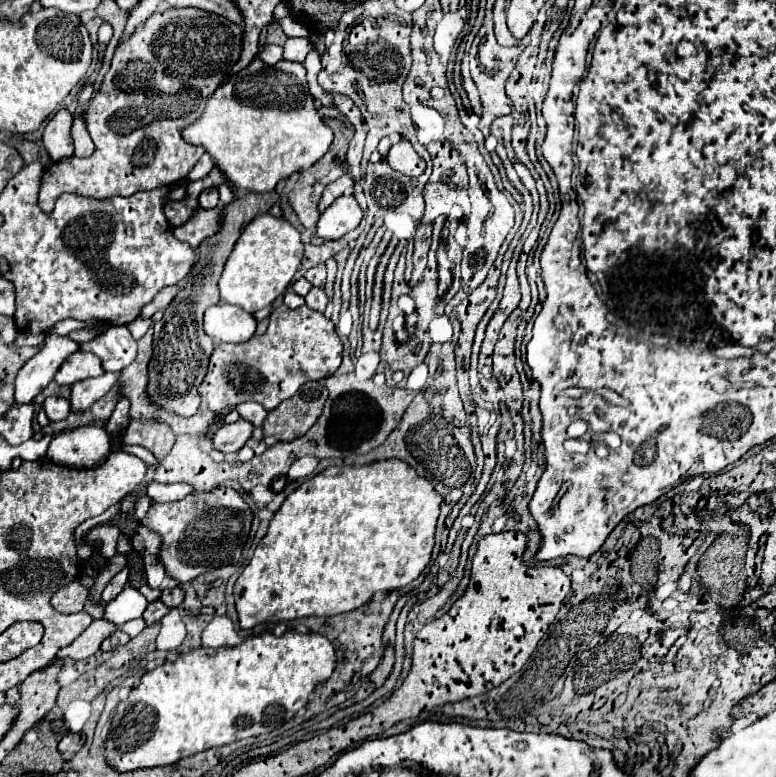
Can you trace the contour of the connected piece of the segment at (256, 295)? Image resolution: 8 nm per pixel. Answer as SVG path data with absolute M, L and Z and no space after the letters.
M259 215L253 219L235 243L231 259L227 259L225 269L219 279L221 301L243 307L249 313L255 313L263 307L269 307L277 297L281 297L287 287L293 283L293 277L303 259L303 243L299 231L285 219L273 215Z

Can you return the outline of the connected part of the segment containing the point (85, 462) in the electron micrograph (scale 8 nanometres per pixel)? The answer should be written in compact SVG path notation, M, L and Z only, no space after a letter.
M83 425L57 433L47 459L67 467L97 467L111 453L111 437L101 425Z

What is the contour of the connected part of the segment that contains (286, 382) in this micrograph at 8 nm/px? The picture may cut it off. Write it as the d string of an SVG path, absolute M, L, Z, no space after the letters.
M281 305L271 313L271 323L265 335L251 337L247 343L239 345L231 343L215 347L199 395L215 413L221 413L227 407L233 409L245 401L257 401L271 411L295 395L303 383L333 375L341 365L341 353L341 339L329 319L311 311L307 305L299 309L287 309Z

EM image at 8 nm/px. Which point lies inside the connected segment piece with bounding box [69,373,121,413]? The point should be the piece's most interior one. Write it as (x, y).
(83, 394)

